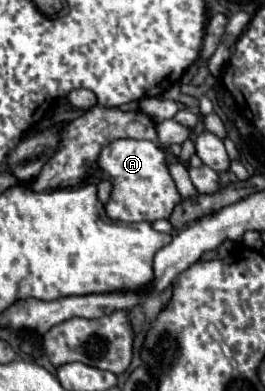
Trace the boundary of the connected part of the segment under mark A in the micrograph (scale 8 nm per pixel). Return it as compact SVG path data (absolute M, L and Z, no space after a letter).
M118 139L102 149L98 165L112 181L112 197L106 203L106 213L116 221L156 221L170 219L180 203L180 193L168 173L168 159L164 151L152 141Z

